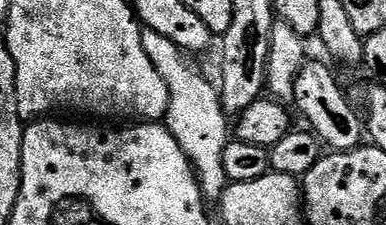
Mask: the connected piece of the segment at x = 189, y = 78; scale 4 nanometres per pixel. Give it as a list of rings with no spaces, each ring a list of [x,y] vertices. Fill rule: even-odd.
[[[145,27],[141,28],[140,34],[142,47],[146,47],[146,55],[150,55],[150,63],[158,67],[158,75],[162,75],[162,79],[166,79],[168,84],[168,130],[179,139],[181,147],[192,161],[205,198],[219,198],[230,184],[224,166],[224,152],[230,140],[230,117],[224,112],[223,103],[220,101],[221,90],[215,84],[212,86],[211,79],[204,77],[203,71],[192,62],[195,60],[173,41],[166,39],[166,35],[158,35],[158,31]]]

